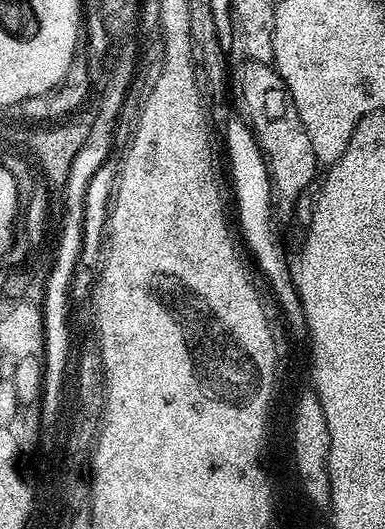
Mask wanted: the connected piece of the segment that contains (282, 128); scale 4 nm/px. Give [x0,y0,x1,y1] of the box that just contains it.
[237,60,319,218]

